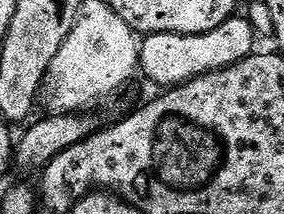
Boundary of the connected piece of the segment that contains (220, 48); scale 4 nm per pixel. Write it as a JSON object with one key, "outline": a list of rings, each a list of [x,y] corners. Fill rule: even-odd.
{"outline":[[[234,17],[228,19],[219,29],[211,29],[202,35],[176,35],[175,33],[155,33],[145,35],[140,40],[141,61],[140,74],[146,75],[153,83],[158,83],[161,89],[188,83],[212,71],[222,71],[225,67],[235,65],[241,59],[254,54],[257,35],[253,27],[245,19]]]}

